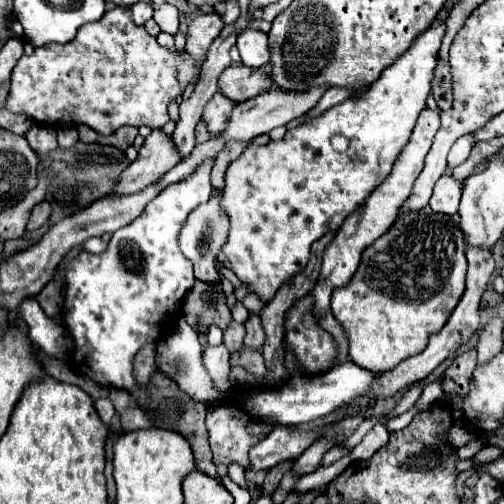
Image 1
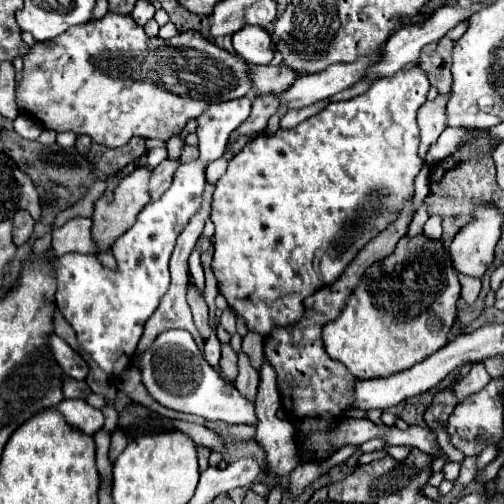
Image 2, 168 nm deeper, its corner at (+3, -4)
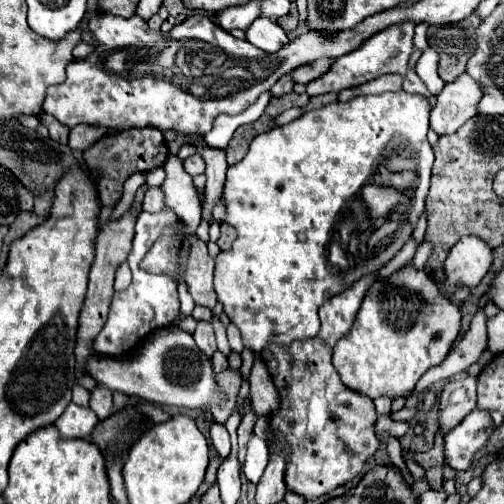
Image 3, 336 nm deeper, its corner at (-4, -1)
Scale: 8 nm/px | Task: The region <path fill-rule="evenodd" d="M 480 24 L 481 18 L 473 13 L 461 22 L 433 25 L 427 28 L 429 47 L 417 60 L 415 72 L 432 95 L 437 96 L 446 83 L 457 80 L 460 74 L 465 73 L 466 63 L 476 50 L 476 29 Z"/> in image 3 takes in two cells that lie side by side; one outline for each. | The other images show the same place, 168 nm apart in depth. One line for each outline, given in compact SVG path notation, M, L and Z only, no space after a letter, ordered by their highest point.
M473 13L461 22L427 28L428 45L440 56L437 73L445 83L465 73L466 63L476 50L476 29L480 24L481 18Z
M429 46L422 52L415 66L415 72L423 81L428 91L436 96L440 94L446 84L437 73L439 58L438 52Z

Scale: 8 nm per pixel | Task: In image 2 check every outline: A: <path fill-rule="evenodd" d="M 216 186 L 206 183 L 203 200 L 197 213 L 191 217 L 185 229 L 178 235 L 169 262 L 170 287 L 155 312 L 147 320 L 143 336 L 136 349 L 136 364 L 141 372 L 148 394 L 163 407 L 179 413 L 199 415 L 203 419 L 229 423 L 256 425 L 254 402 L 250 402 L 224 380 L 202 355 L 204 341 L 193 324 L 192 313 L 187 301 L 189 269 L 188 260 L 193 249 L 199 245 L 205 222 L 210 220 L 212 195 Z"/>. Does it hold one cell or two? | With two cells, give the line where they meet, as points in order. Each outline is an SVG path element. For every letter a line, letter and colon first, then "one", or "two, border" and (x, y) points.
A: two, border (201, 350), (186, 330), (170, 328), (163, 331), (137, 357)

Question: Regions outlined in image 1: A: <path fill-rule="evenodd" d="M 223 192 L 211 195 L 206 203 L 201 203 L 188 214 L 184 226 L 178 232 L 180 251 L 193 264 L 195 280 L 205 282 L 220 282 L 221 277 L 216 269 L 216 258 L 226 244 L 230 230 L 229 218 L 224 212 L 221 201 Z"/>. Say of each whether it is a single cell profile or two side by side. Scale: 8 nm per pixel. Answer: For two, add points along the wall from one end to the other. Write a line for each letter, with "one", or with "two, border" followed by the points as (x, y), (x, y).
A: one

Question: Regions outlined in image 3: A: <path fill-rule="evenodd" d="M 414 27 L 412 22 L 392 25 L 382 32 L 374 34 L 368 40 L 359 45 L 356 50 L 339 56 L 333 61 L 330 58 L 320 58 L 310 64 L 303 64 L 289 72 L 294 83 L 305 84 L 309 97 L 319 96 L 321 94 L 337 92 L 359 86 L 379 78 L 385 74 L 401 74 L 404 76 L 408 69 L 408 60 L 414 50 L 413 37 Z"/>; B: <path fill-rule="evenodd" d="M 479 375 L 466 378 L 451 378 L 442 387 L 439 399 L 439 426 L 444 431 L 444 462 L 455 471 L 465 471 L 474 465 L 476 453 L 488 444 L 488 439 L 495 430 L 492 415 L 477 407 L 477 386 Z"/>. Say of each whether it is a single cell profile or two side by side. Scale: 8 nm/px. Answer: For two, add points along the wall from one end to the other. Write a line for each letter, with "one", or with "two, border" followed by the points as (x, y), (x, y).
A: two, border (333, 61), (323, 73), (305, 84)
B: two, border (477, 407), (474, 407), (454, 427), (451, 427), (445, 433)

